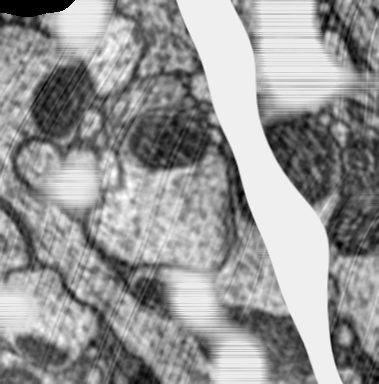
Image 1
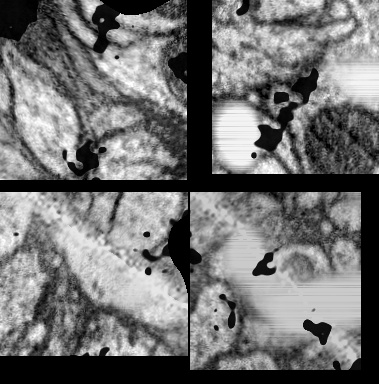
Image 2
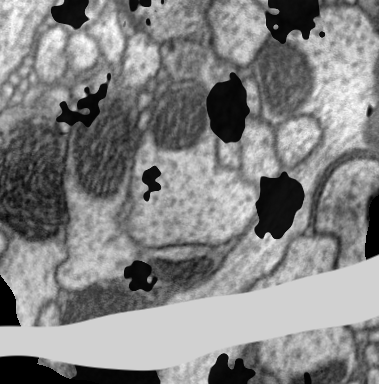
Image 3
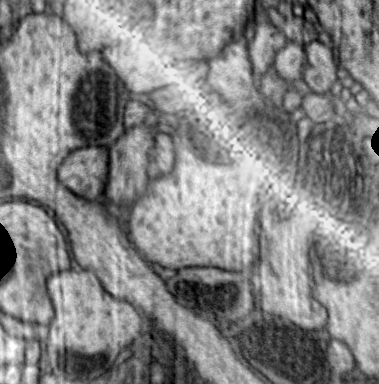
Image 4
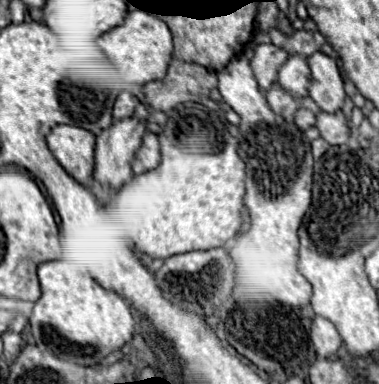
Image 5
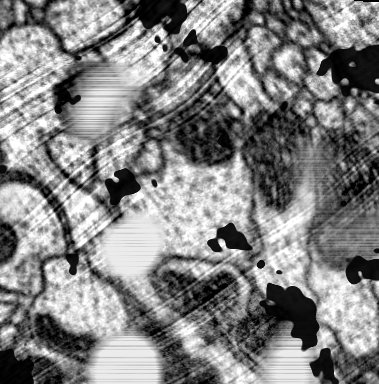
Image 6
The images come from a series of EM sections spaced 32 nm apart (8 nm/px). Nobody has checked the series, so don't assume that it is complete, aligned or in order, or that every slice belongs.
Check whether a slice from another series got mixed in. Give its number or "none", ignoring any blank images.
2

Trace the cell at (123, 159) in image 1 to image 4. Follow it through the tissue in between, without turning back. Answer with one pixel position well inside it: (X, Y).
(208, 216)

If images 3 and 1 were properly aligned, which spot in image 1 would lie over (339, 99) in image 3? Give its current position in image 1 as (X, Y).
(1, 124)

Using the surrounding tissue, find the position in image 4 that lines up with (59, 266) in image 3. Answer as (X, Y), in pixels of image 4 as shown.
(323, 308)

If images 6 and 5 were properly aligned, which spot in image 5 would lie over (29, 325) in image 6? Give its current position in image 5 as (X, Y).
(32, 332)

